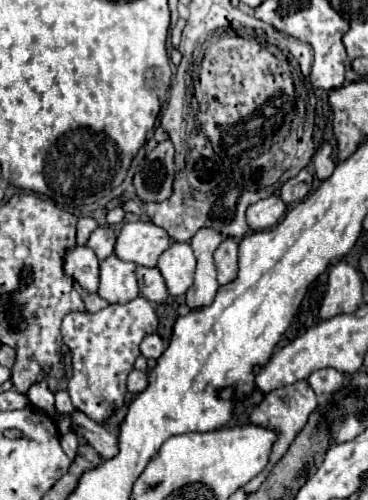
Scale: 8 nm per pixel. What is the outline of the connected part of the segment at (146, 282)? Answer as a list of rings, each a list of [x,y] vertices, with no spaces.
[[[138,266],[136,270],[138,274],[138,284],[140,284],[140,292],[144,298],[152,300],[152,302],[164,302],[168,296],[164,278],[160,274],[158,268],[146,268],[146,266]]]

